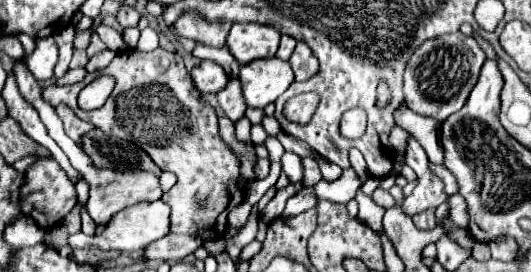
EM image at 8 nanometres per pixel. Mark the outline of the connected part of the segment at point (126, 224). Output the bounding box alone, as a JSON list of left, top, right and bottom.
[70,200,170,254]

